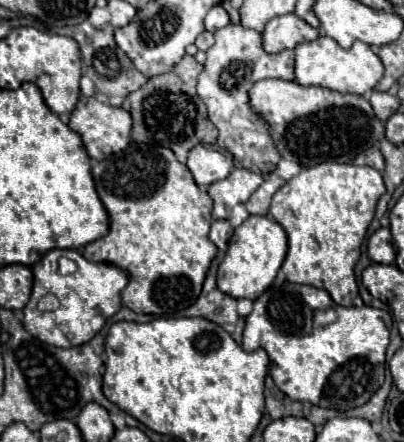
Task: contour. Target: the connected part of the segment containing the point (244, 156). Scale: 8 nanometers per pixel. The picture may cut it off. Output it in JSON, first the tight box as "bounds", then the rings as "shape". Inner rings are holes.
{"bounds":[198,23,294,175],"shape":[[[232,23],[218,29],[214,37],[216,37],[216,43],[206,51],[208,59],[204,63],[204,71],[198,77],[198,97],[206,103],[210,123],[220,131],[218,145],[222,149],[228,149],[234,155],[234,159],[240,163],[240,167],[246,167],[248,171],[258,171],[260,175],[270,175],[276,171],[276,165],[282,159],[282,155],[278,155],[278,149],[274,147],[274,139],[270,139],[270,127],[266,127],[266,123],[258,119],[258,115],[250,109],[248,91],[260,79],[294,81],[294,51],[280,51],[270,55],[264,51],[262,35],[258,31],[246,29],[242,25],[232,25]]]}

